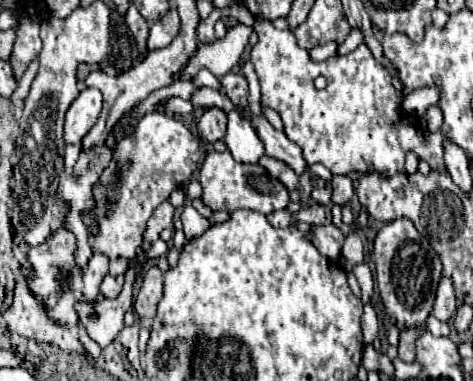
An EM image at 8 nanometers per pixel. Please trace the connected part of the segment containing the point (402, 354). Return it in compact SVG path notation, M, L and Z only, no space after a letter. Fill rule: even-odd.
M425 326L421 328L407 328L401 332L401 340L399 340L399 358L403 362L415 362L417 354L415 354L415 342L419 338L419 334L425 332Z

